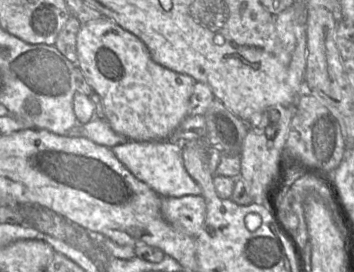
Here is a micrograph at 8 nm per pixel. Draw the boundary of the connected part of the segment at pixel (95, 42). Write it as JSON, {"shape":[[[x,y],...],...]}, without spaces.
{"shape":[[[105,16],[80,26],[76,38],[77,66],[99,95],[104,119],[131,141],[165,141],[183,119],[196,81],[155,63],[145,44]]]}

